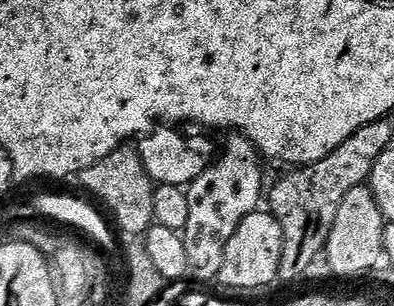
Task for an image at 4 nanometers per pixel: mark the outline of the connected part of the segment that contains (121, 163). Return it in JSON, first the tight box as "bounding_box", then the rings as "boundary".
{"bounding_box":[78,147,156,239],"boundary":[[[132,147],[115,149],[113,153],[106,155],[106,159],[98,159],[98,163],[83,169],[78,175],[78,182],[89,193],[89,198],[97,197],[108,208],[107,216],[112,221],[116,220],[116,225],[122,232],[129,233],[132,239],[136,239],[147,233],[154,223],[156,185],[150,179],[139,152],[135,148],[128,148]]]}

